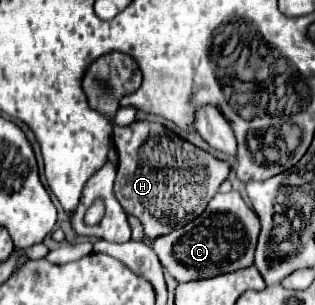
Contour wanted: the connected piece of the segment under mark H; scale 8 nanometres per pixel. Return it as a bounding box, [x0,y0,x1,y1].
[112,121,232,239]

